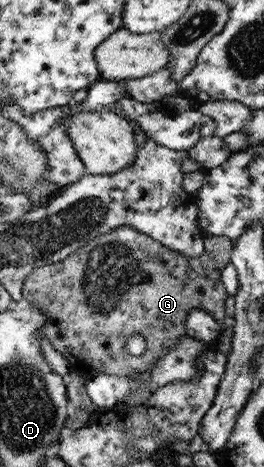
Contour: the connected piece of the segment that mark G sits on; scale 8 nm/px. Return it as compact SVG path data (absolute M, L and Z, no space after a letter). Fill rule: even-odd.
M129 226L110 229L84 242L61 261L32 269L23 277L21 293L23 299L45 315L44 337L67 361L68 369L85 380L99 373L123 377L133 371L143 372L153 366L157 356L173 346L179 336L185 336L185 318L191 309L201 308L222 323L225 318L223 301L227 297L220 272L215 269L215 261L209 253L203 251L198 258L180 261L171 249ZM133 334L145 338L145 351L141 355L129 355L125 351L125 340Z

